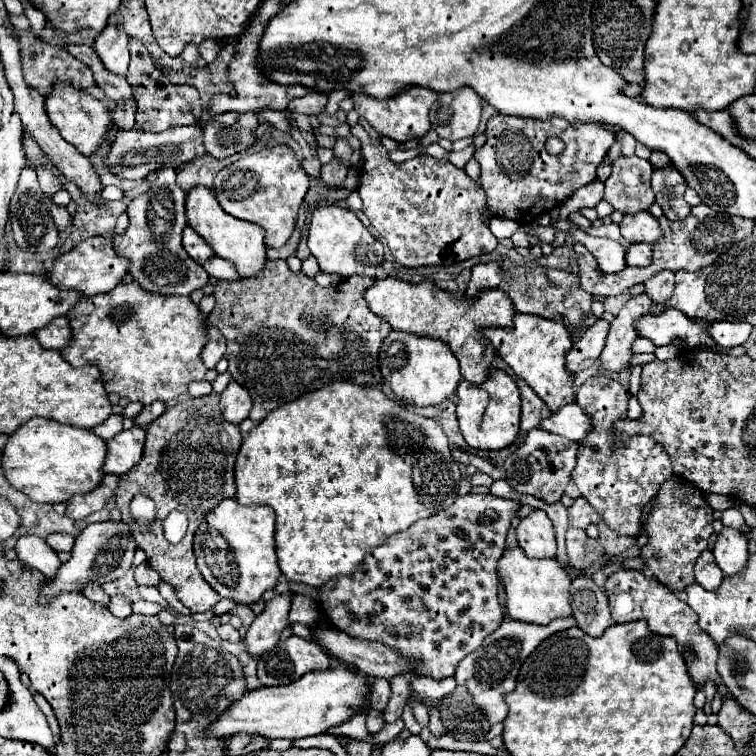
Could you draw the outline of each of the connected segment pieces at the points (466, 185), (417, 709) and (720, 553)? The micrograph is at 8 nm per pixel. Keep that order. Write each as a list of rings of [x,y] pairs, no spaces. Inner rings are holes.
[[[361,124],[351,128],[351,134],[361,140],[363,150],[363,170],[359,178],[359,196],[363,200],[363,214],[369,218],[371,226],[385,238],[395,260],[403,266],[431,266],[431,264],[455,264],[467,258],[489,254],[497,248],[499,240],[491,234],[487,224],[483,224],[485,214],[485,192],[479,182],[471,180],[465,170],[453,166],[449,160],[437,160],[431,156],[417,156],[413,160],[393,164],[387,156],[385,146],[371,138]]]
[[[409,695],[408,698],[409,704],[413,710],[414,716],[418,723],[421,726],[428,726],[429,724],[429,709],[424,706],[423,704],[419,704],[411,698],[411,695]]]
[[[725,526],[717,536],[713,554],[715,554],[717,566],[723,570],[723,574],[733,576],[733,574],[741,572],[747,562],[747,556],[749,556],[747,540],[739,530]]]

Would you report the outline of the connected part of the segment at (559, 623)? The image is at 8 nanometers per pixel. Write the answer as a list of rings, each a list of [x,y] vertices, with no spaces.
[[[571,616],[569,618],[555,618],[547,626],[529,624],[529,622],[517,622],[517,620],[511,620],[511,618],[505,618],[503,624],[493,634],[489,634],[487,640],[483,640],[481,648],[477,648],[475,652],[471,652],[469,656],[465,656],[459,662],[459,668],[455,672],[455,680],[457,680],[457,684],[465,686],[471,692],[475,704],[479,704],[479,708],[483,708],[483,712],[485,712],[485,716],[487,716],[487,720],[491,724],[503,722],[507,712],[509,712],[509,706],[505,704],[503,698],[505,698],[505,694],[509,694],[515,688],[515,680],[517,680],[519,668],[525,662],[525,658],[545,638],[549,638],[555,632],[561,632],[561,630],[567,630],[567,628],[573,626],[576,626],[576,622]]]

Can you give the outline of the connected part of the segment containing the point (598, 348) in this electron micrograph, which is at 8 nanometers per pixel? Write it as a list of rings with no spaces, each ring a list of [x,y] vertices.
[[[597,320],[591,328],[585,330],[585,334],[579,340],[573,342],[571,350],[565,356],[565,360],[567,360],[567,372],[571,376],[575,376],[581,370],[589,368],[601,356],[607,332],[609,332],[609,322]]]

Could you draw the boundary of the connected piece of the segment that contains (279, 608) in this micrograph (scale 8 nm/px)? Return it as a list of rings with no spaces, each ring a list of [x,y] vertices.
[[[293,592],[275,596],[273,600],[265,602],[265,610],[259,616],[255,616],[245,638],[247,650],[253,656],[261,656],[279,642],[281,632],[289,626],[289,608],[293,596]]]

